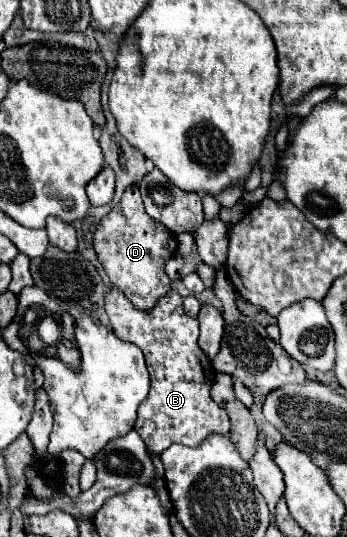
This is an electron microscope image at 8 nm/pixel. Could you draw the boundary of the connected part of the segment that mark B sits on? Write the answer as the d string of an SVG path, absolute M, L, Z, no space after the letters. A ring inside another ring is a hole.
M112 287L106 293L106 313L114 335L140 347L146 357L150 391L138 407L134 429L144 439L148 451L160 455L172 443L198 447L212 433L226 435L230 429L228 415L210 399L214 367L198 347L198 321L184 313L182 297L176 291L168 291L152 311L138 311L118 289Z

